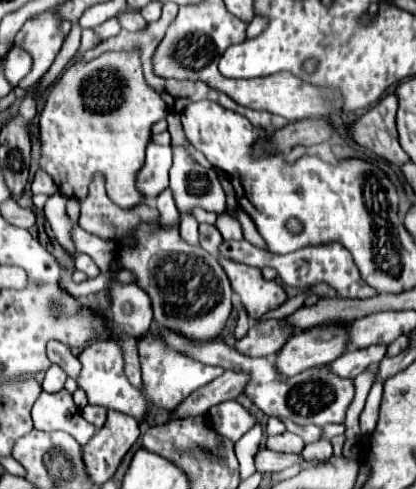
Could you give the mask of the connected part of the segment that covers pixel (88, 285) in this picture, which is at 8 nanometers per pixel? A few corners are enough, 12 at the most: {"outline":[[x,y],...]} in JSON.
{"outline":[[108,276],[92,278],[82,284],[64,282],[58,284],[74,298],[86,298],[94,292],[108,288]]}

